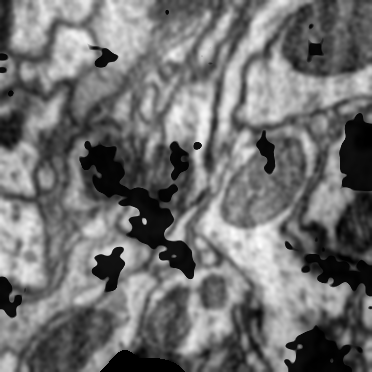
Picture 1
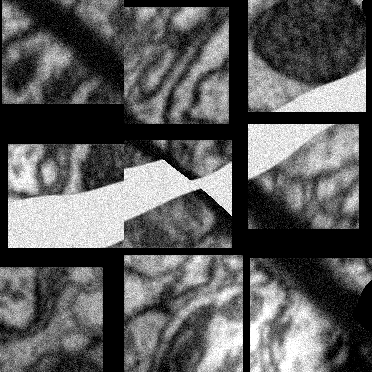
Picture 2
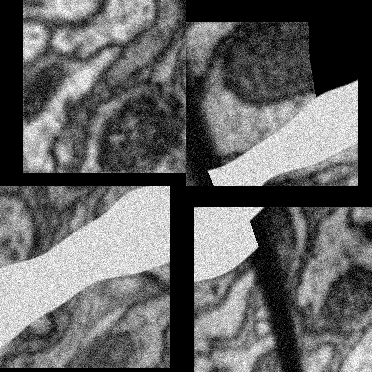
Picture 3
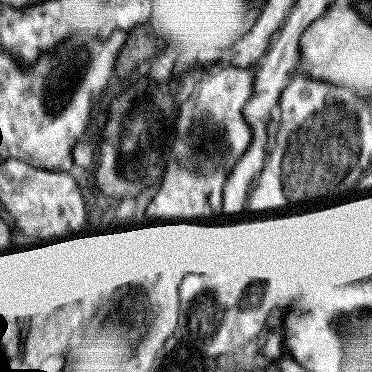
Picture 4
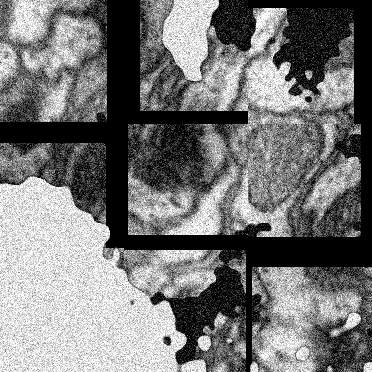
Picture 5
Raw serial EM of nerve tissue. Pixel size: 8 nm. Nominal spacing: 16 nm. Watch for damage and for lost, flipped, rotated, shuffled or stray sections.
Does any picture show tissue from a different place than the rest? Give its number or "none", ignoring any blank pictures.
none

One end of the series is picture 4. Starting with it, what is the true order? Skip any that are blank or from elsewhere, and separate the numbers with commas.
4, 3, 5, 1, 2

